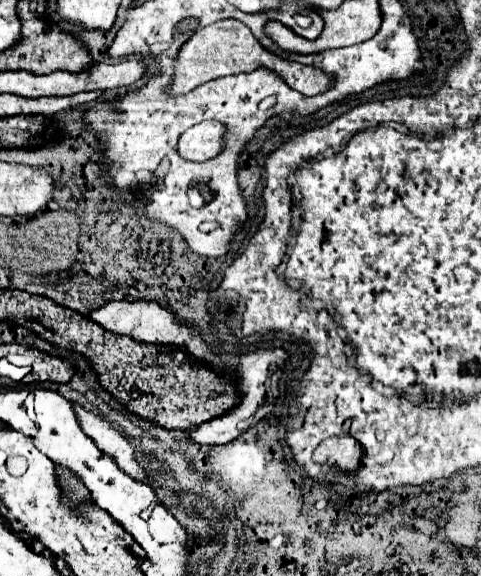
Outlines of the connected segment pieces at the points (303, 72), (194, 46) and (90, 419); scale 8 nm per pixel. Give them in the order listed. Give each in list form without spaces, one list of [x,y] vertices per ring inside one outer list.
[[[286,61],[286,67],[282,65],[282,69],[278,71],[282,77],[286,77],[286,83],[304,93],[304,95],[318,95],[320,89],[326,89],[326,85],[330,85],[330,79],[314,67],[308,65],[300,65],[296,61]]]
[[[224,19],[224,21],[212,23],[208,27],[198,29],[180,47],[180,51],[174,59],[174,75],[172,75],[170,85],[166,87],[166,93],[172,95],[172,97],[178,97],[178,95],[184,95],[184,93],[192,91],[200,83],[212,81],[216,77],[250,73],[250,71],[262,67],[266,63],[264,59],[268,59],[268,67],[274,67],[274,69],[276,69],[276,65],[280,65],[280,61],[286,61],[286,59],[266,51],[244,23],[240,23],[236,19]]]
[[[74,403],[74,409],[78,413],[78,421],[82,425],[82,429],[94,439],[94,443],[108,455],[114,457],[114,461],[132,477],[136,479],[144,479],[142,467],[138,465],[138,461],[134,459],[134,445],[120,433],[116,431],[110,423],[104,423],[104,419],[96,417],[94,413],[86,411],[84,407]]]

